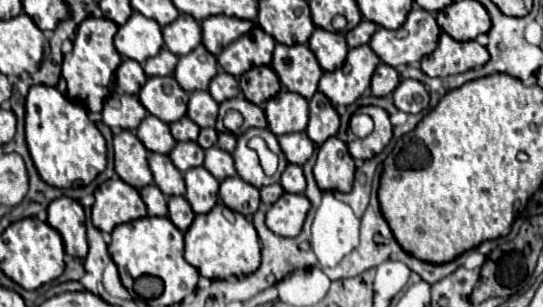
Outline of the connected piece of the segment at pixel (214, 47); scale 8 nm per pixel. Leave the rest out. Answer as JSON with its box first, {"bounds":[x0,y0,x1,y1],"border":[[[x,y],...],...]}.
{"bounds":[201,16,255,54],"border":[[[209,16],[201,22],[203,28],[203,46],[211,54],[219,54],[225,46],[229,46],[233,40],[241,38],[241,34],[247,34],[255,22],[231,18],[231,16]]]}

